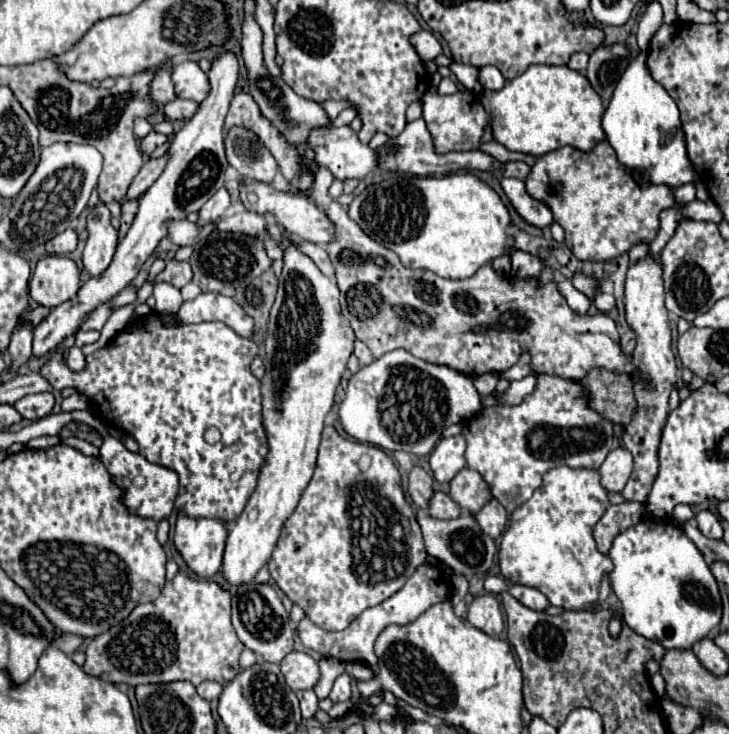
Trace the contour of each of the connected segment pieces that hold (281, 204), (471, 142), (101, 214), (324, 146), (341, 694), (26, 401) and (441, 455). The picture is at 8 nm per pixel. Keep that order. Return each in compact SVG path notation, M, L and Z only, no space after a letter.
M242 178L242 182L240 182L240 200L242 200L244 208L250 210L250 212L272 214L276 218L276 222L288 234L292 234L292 236L296 236L300 240L308 240L308 242L314 242L314 244L326 244L326 242L330 242L334 238L334 224L306 196L280 192L280 190L272 188L270 184L266 184L266 182L256 182L256 180Z
M427 92L422 98L422 117L428 124L428 130L434 138L438 152L452 152L452 150L476 150L480 146L480 138L484 126L488 124L488 114L480 104L480 98L470 92L456 92L450 96Z
M100 202L88 214L88 240L84 248L84 268L92 276L102 276L102 272L106 272L106 268L110 266L110 260L114 260L114 248L118 248L118 230L114 230L110 224L110 210Z
M322 126L312 128L310 136L306 140L306 146L314 152L314 160L320 166L326 166L334 178L346 180L346 178L364 178L366 174L372 174L376 170L376 150L370 150L368 144L362 144L358 140L358 134L352 130L352 126Z
M342 674L336 678L334 682L334 688L330 692L330 700L332 702L344 702L350 698L350 684L352 684L352 678L348 674Z
M42 392L42 394L28 394L24 398L20 398L14 408L20 412L20 416L24 420L40 420L48 414L52 414L52 408L54 408L54 396L50 392Z
M462 436L442 438L436 444L434 452L430 454L430 468L438 482L450 482L466 466L464 448L466 442Z

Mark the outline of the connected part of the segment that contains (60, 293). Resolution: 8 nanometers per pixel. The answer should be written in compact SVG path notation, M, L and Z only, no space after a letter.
M46 256L38 262L32 282L30 296L38 306L56 308L78 294L80 268L66 256Z

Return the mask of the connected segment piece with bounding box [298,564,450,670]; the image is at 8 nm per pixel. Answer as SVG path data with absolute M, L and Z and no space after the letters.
M422 564L412 574L412 578L400 588L400 592L396 592L394 596L390 596L382 604L362 612L346 630L342 630L342 632L320 630L308 616L304 616L300 620L300 624L298 624L298 634L300 634L300 640L302 640L302 644L306 648L312 648L312 650L320 652L322 656L330 656L330 658L336 658L340 662L358 662L358 664L364 664L364 666L370 666L372 670L376 670L378 658L374 656L374 640L380 636L382 628L386 628L390 624L402 626L402 624L414 622L430 606L448 600L448 594L450 594L448 576L442 570L438 570L438 568L430 566L430 564Z

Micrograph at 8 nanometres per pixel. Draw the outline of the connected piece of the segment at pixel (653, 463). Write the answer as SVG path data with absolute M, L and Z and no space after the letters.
M644 258L632 268L628 268L626 278L626 322L636 332L636 348L634 348L634 394L636 394L636 414L630 424L622 430L624 448L634 456L634 472L622 490L622 496L628 502L646 504L650 494L650 484L654 484L654 476L658 476L658 436L662 436L662 424L666 424L668 416L668 396L674 390L678 380L678 368L674 354L670 350L670 324L668 310L664 306L664 288L662 288L662 266Z

